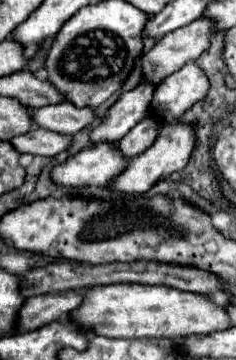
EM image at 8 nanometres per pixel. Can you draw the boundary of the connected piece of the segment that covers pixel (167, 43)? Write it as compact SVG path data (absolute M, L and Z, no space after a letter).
M199 18L181 30L173 30L165 38L159 38L157 44L141 56L143 62L143 80L159 86L165 76L171 76L189 62L195 62L205 48L209 48L211 22Z

